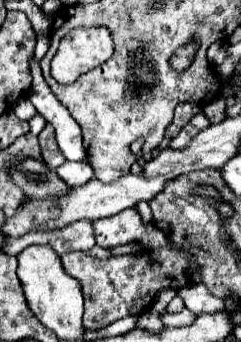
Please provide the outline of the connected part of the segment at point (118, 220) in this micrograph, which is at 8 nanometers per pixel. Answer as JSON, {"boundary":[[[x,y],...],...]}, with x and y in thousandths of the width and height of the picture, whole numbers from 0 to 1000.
{"boundary":[[[560,608],[519,614],[485,632],[394,643],[394,696],[419,725],[469,725],[535,708],[585,708],[602,725],[668,725],[693,702],[676,696],[676,678],[643,667],[635,655],[593,661],[585,632]]]}

